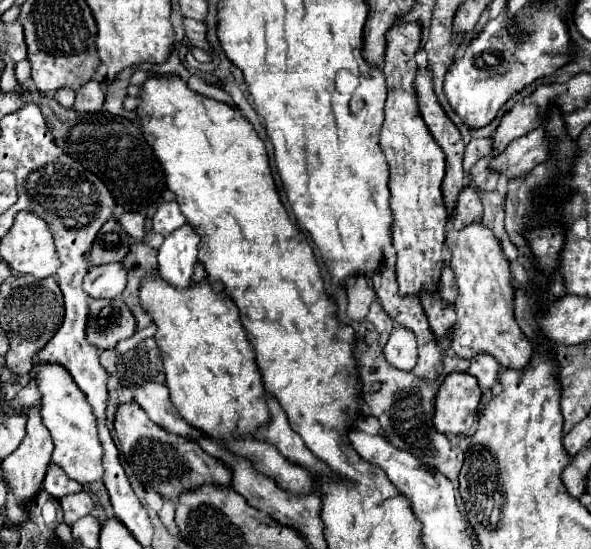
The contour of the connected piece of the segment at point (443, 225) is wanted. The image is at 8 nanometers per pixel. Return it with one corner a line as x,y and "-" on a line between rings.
399,22
395,24
387,34
387,54
385,54
385,66
383,72
387,76
387,102
385,102
385,120
381,126
379,146
387,158
389,164
389,190
391,190
391,210
393,210
393,248
397,252
397,282
401,296
419,296
421,292
435,292
441,268
443,268
443,244
445,244
445,232
449,224
447,208
443,204
443,192
441,184
445,178
445,156
437,142
433,140
429,128
425,126
419,108
417,98
413,90
413,80
417,72
415,52
419,50
421,42
421,28
415,22

